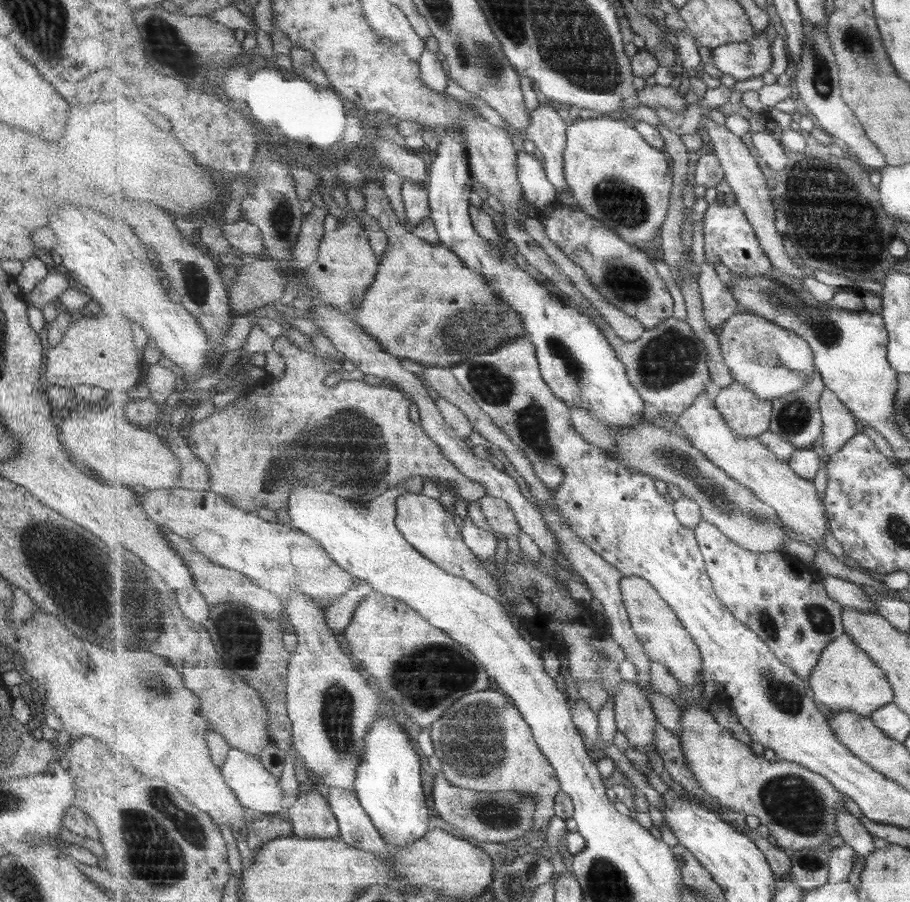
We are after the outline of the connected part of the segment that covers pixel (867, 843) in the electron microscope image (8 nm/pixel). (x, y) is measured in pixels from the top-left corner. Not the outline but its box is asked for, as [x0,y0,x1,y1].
[837,809,877,857]

